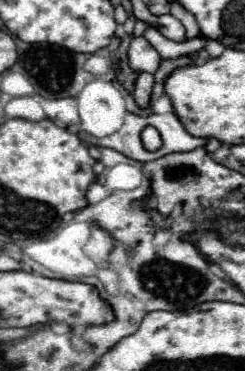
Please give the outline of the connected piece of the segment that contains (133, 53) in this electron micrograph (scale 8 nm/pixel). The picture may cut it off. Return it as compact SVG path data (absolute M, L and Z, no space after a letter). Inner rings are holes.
M144 36L132 38L130 48L128 48L128 60L130 60L132 70L150 72L150 74L154 74L162 62L160 54L148 44L148 40Z

